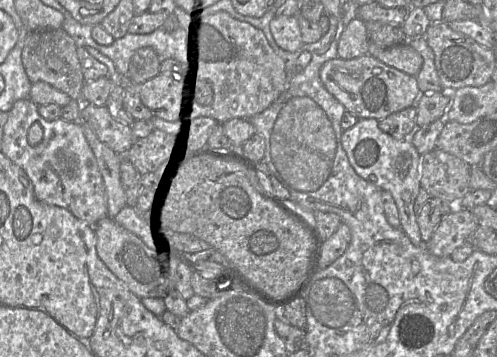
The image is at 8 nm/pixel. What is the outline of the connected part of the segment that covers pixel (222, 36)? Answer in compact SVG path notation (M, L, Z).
M232 17L217 18L186 31L185 47L188 56L198 67L202 81L209 82L214 91L211 106L213 118L220 124L232 119L250 119L266 110L283 92L286 66L270 46L263 31Z

